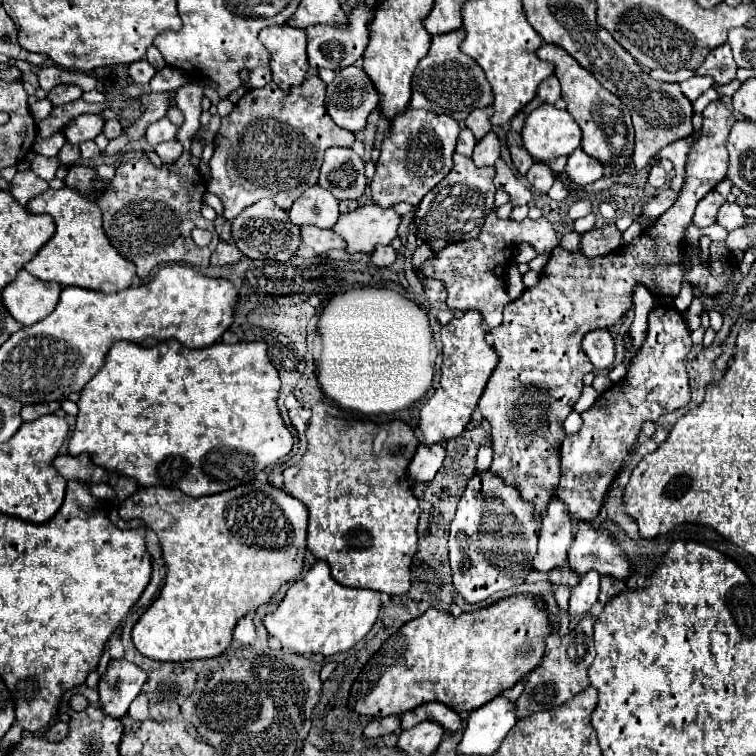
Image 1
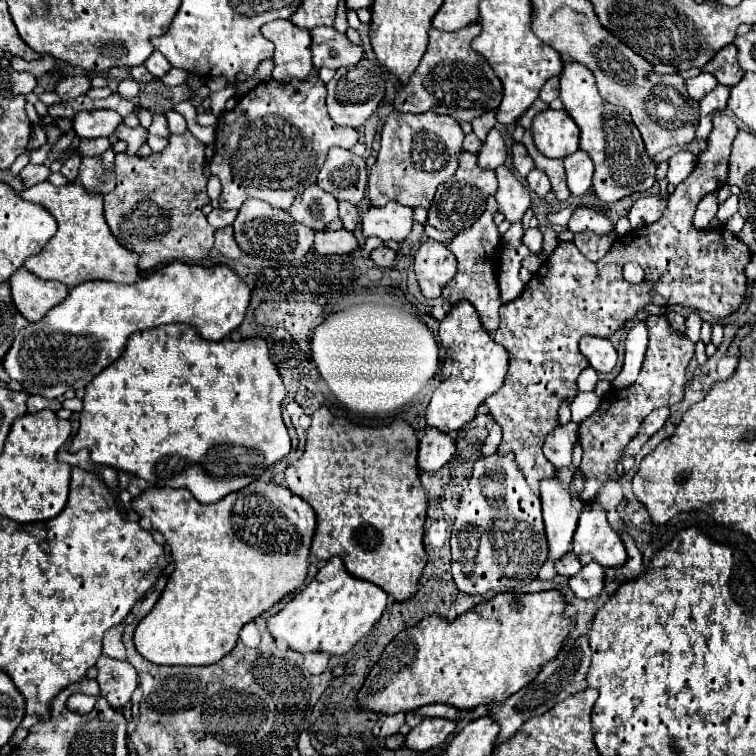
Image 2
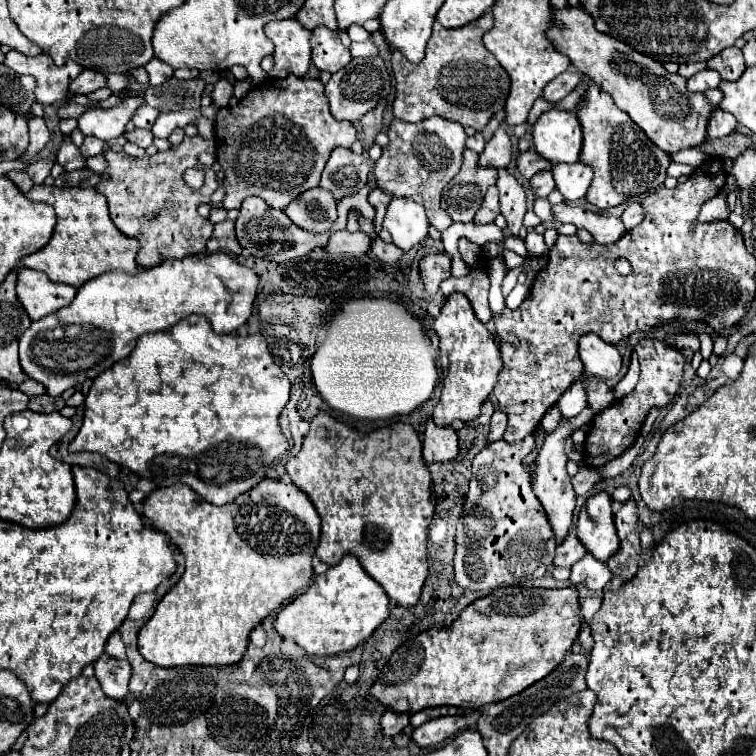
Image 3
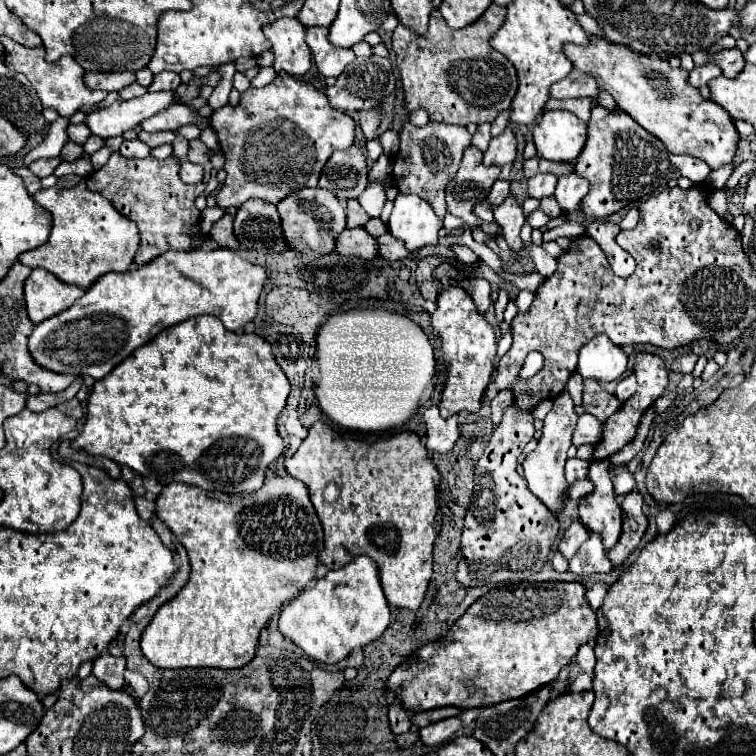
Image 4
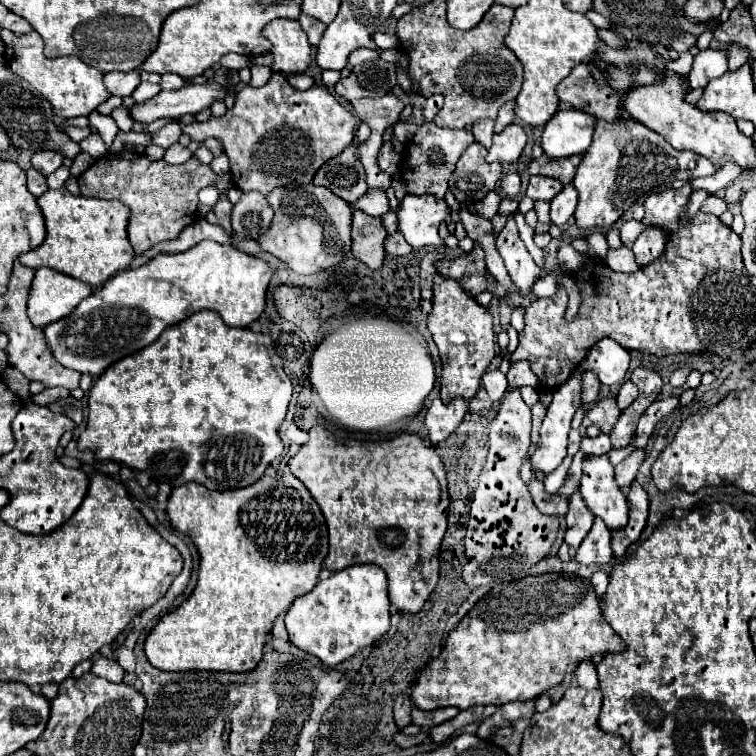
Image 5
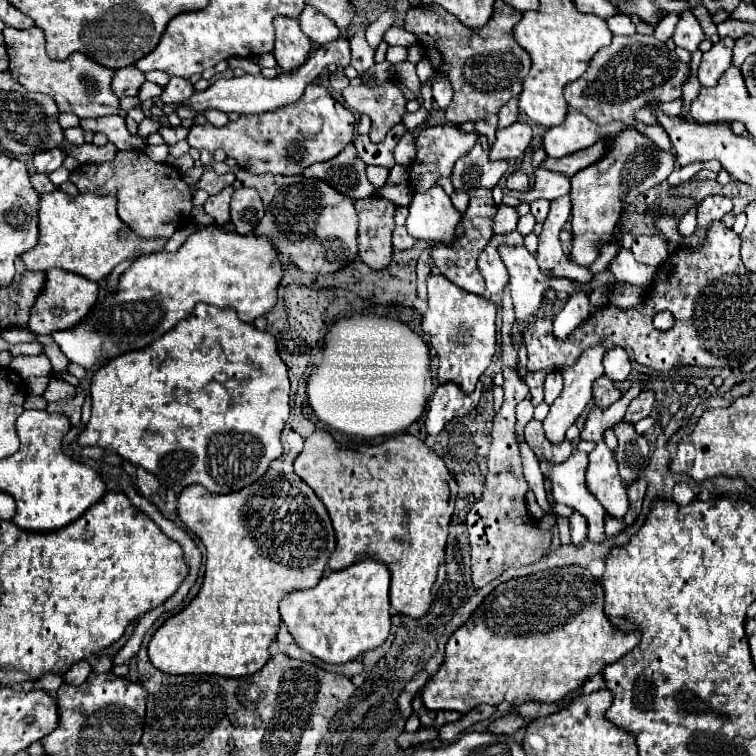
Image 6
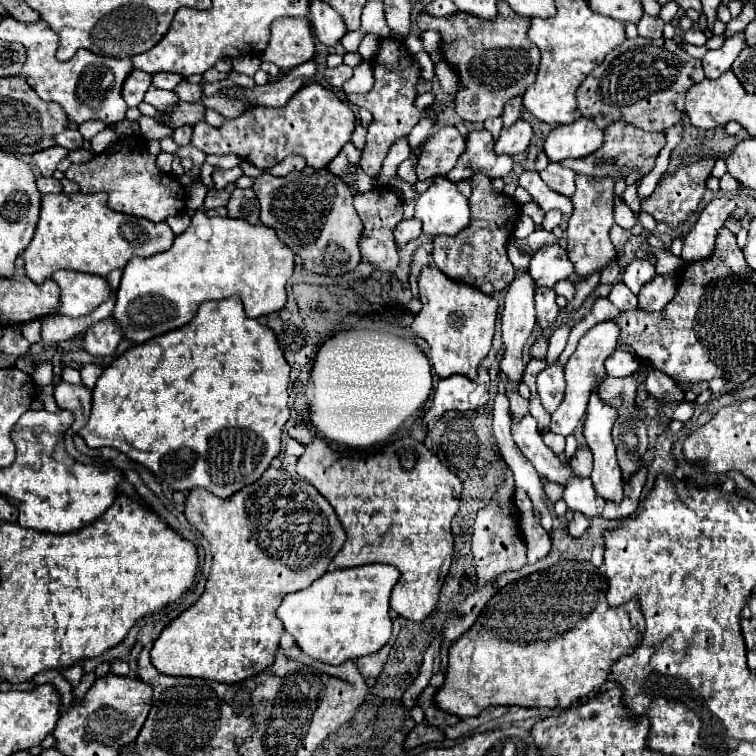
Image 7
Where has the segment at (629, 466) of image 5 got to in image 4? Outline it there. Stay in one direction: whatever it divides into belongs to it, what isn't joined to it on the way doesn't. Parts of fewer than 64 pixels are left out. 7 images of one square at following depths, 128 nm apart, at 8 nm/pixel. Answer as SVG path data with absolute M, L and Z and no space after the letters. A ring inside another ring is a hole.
M616 466L614 468L614 490L618 496L626 496L628 492L634 490L634 478L632 474L626 470L626 466Z

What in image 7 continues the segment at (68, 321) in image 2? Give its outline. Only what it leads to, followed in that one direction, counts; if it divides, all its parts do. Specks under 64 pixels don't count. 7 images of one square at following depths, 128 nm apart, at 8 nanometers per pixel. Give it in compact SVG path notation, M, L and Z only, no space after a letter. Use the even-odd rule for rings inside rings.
M196 212L190 228L174 238L170 250L154 254L150 258L132 258L122 274L122 286L116 292L116 306L112 312L114 322L118 324L122 338L132 340L134 344L144 344L146 340L176 330L188 324L198 306L204 300L222 300L230 296L238 296L244 304L244 312L250 318L260 318L272 312L278 312L286 304L286 282L294 270L294 254L284 242L278 240L276 232L262 224L248 224L246 220L222 218L222 216L206 216L204 212Z

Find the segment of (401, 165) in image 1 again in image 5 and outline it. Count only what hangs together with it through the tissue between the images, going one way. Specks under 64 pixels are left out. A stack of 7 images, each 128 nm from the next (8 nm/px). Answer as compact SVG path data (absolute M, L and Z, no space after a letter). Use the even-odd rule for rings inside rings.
M426 122L418 128L418 132L406 144L406 158L402 162L406 192L408 194L434 194L438 200L444 200L448 192L448 180L454 172L454 166L462 152L474 142L470 130L452 130L452 128L438 128L434 122Z

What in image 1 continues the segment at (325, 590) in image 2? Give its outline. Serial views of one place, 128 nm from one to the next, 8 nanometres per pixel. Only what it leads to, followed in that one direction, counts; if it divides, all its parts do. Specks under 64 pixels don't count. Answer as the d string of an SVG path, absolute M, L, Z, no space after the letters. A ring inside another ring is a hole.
M318 560L302 578L298 578L286 592L286 596L282 598L282 602L278 604L278 608L272 614L264 616L264 626L268 630L270 636L278 638L282 642L282 648L294 652L294 654L322 654L322 656L332 656L336 652L348 650L352 648L356 642L360 642L370 628L374 626L376 618L378 618L378 610L380 610L380 592L374 590L364 590L364 588L346 588L340 586L338 582L332 580L330 570L326 566L322 566L322 562Z

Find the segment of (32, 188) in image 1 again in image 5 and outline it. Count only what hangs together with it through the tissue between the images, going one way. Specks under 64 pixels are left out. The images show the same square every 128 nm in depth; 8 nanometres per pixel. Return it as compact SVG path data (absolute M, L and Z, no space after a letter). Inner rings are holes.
M36 152L30 162L38 172L48 176L48 174L52 174L54 170L58 170L62 166L62 160L64 160L64 156L56 154L56 152Z

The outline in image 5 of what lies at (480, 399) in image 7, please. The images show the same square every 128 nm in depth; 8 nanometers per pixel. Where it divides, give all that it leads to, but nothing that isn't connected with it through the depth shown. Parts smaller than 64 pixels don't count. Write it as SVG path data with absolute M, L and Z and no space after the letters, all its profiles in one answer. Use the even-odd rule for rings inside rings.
M436 398L426 412L426 426L428 426L430 442L436 446L442 440L446 440L462 422L466 410L468 410L468 402L460 398L452 400L450 404L444 404L440 398Z

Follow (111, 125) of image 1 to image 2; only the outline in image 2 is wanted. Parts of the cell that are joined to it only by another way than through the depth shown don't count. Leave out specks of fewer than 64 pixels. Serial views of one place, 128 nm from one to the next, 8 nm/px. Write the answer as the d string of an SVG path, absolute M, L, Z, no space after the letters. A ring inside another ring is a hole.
M120 124L120 128L116 128L116 136L118 136L118 140L124 140L132 148L132 154L136 154L136 150L146 142L148 132L142 126L128 128L128 126Z

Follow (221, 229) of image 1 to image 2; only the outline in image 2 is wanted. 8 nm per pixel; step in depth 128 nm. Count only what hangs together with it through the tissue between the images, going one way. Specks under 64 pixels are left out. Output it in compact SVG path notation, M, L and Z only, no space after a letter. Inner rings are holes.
M214 208L210 214L208 214L208 222L214 226L214 228L226 228L234 222L236 218L236 210L220 210L220 208Z

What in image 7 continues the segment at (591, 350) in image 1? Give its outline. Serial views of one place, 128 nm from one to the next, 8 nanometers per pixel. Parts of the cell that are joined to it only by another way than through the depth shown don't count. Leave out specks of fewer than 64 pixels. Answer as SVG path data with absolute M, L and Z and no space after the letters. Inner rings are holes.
M618 348L606 360L606 374L614 378L624 378L624 376L632 376L638 370L638 366L640 366L640 360L634 354Z

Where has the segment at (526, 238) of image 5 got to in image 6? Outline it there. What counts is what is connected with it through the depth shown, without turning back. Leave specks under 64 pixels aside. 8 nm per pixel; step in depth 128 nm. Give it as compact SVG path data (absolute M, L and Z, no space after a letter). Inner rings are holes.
M500 204L498 212L494 216L494 234L510 234L516 232L516 224L518 224L518 210ZM570 280L574 284L574 292L570 292L564 308L554 318L554 336L566 338L580 322L584 322L590 316L590 292L582 290L578 282Z

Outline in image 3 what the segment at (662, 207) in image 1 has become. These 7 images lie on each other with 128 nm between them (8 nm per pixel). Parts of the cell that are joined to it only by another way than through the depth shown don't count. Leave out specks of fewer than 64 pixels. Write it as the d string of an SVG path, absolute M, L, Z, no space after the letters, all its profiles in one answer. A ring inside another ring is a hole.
M672 163L667 169L667 176L674 177L676 179L682 175L690 177L694 170L694 167L687 164ZM638 202L630 204L630 206L624 210L624 214L622 214L622 222L626 222L626 228L630 228L630 230L636 228L644 218L646 218L644 206L638 204Z

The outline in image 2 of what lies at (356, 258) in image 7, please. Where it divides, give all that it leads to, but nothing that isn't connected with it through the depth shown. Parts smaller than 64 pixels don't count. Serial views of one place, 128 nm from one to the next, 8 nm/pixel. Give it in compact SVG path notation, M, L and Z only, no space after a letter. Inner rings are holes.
M314 184L294 200L288 212L296 222L312 230L324 230L338 218L338 200Z

